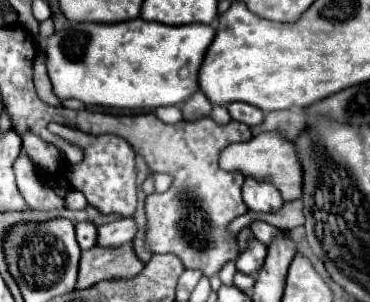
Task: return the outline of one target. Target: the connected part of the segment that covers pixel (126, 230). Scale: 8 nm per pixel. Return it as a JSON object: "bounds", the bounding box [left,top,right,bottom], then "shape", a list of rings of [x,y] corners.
{"bounds":[98,218,136,248],"shape":[[[120,218],[110,224],[98,226],[98,246],[102,248],[116,248],[134,238],[136,224],[132,218]]]}

